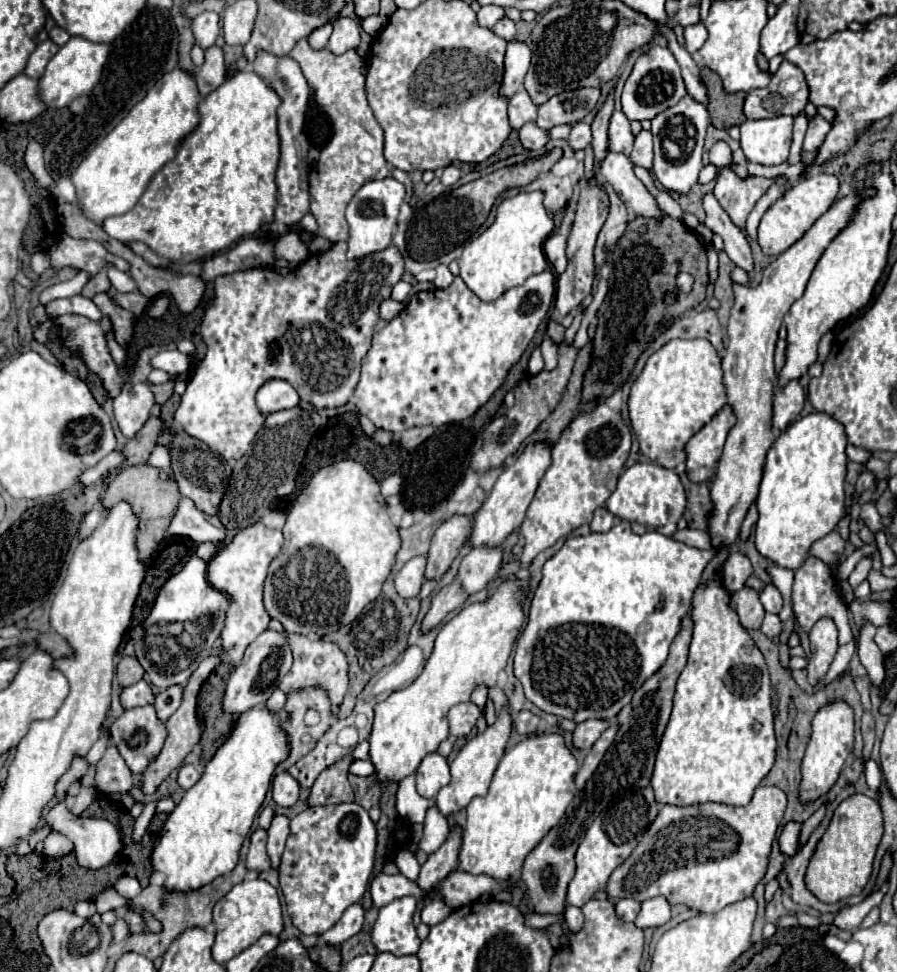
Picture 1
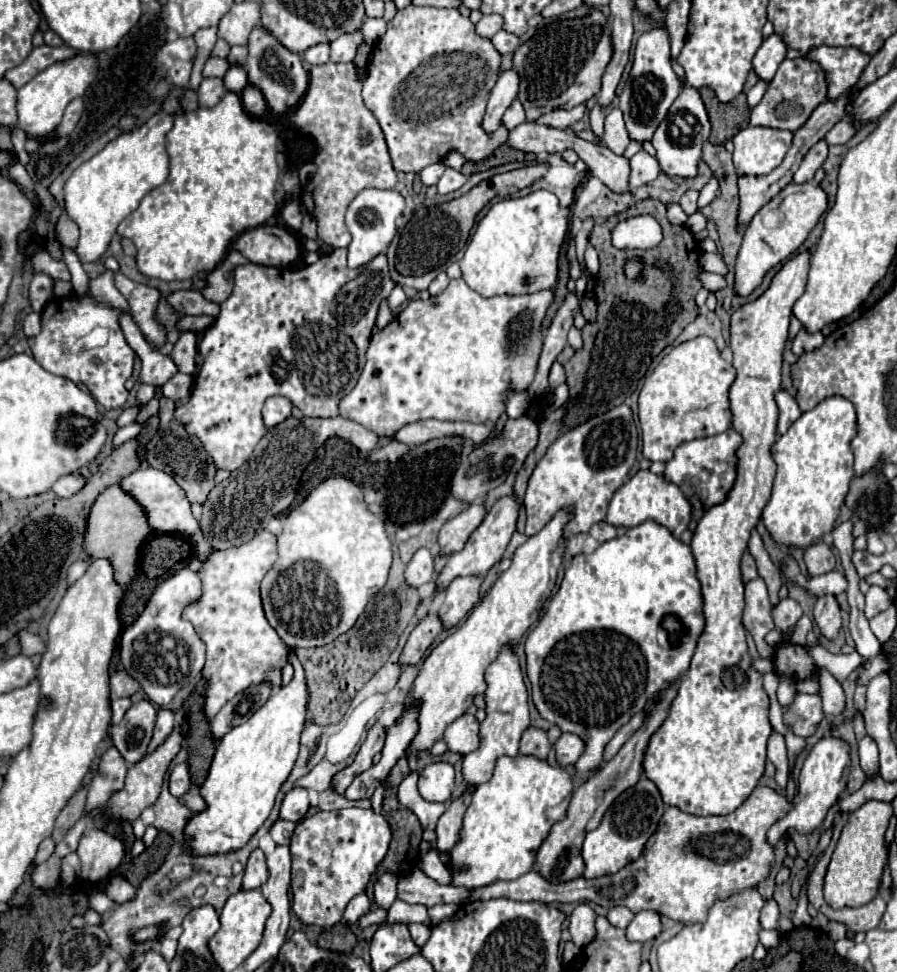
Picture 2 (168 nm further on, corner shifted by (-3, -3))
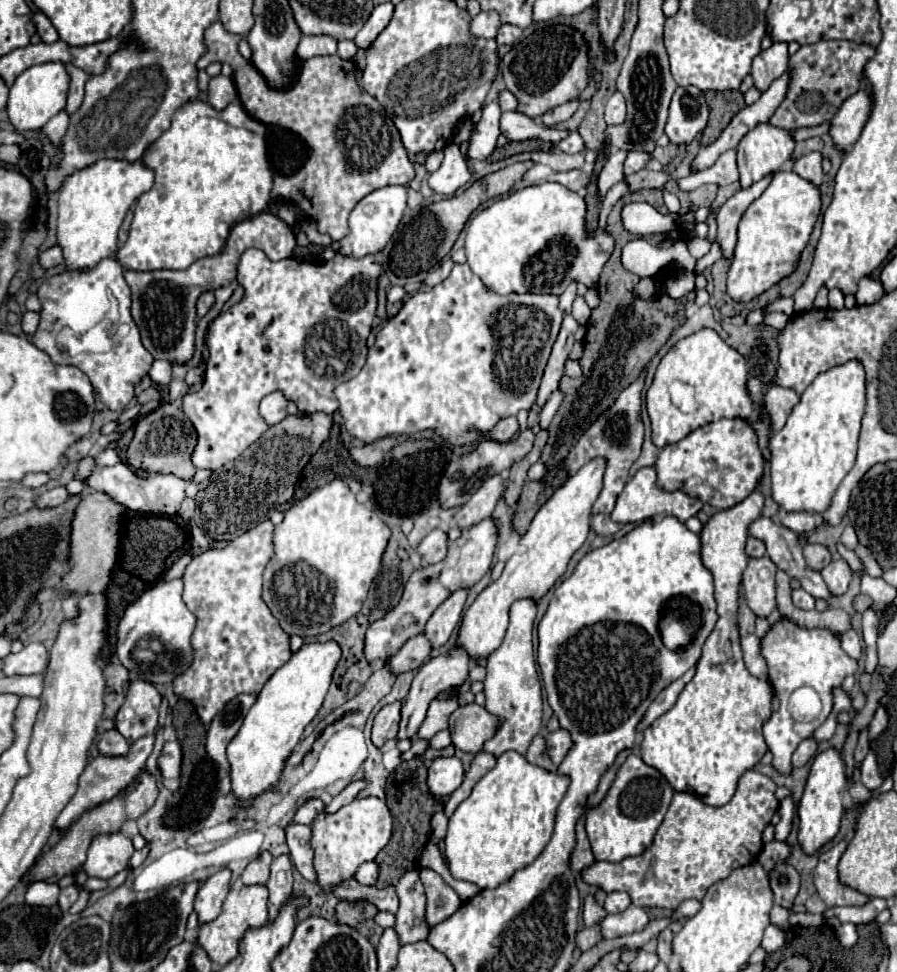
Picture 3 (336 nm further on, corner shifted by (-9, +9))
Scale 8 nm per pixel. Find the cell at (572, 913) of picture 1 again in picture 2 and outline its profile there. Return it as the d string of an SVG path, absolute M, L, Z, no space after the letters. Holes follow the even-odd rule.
M588 903L576 905L576 909L570 915L570 927L568 927L572 933L574 945L584 947L594 939L594 935L596 935L594 919L596 919L596 913Z

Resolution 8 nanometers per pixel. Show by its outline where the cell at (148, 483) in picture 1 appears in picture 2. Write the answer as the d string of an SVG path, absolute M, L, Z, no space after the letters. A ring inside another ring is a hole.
M112 485L98 495L90 511L84 549L90 553L90 557L110 557L116 569L116 581L128 585L136 575L138 553L150 531L152 529L148 525L148 515L144 513L144 507L130 493L124 493L120 485Z

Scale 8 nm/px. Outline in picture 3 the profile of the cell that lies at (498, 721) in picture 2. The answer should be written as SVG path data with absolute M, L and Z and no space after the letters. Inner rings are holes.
M524 597L514 601L510 607L510 623L504 635L502 645L490 653L486 665L486 679L484 679L484 695L486 695L486 709L500 717L500 729L494 739L484 743L484 751L500 757L506 751L516 751L526 755L530 741L542 730L542 684L536 673L534 663L534 649L532 649L532 629L536 619L538 601L532 597Z

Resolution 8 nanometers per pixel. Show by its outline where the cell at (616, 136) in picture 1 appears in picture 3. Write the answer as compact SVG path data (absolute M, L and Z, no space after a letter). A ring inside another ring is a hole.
M616 91L606 103L606 123L618 125L624 121L624 117L626 117L626 101L624 101L622 93Z

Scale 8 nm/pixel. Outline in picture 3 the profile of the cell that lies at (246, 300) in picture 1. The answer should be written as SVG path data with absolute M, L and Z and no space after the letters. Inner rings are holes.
M248 249L242 257L240 257L240 265L238 265L238 283L244 287L244 299L228 309L226 313L220 313L208 327L208 337L206 337L206 343L208 343L208 349L210 349L210 357L206 360L206 370L204 374L204 385L198 393L188 393L184 397L184 413L186 417L192 421L194 429L196 429L196 435L198 435L198 441L196 441L196 447L194 447L194 453L192 453L192 461L194 461L194 467L196 469L220 469L224 463L236 459L238 455L242 455L242 451L252 445L264 431L267 431L269 426L264 419L260 417L258 413L258 405L262 401L264 395L268 393L274 393L274 391L282 391L284 397L288 401L294 401L298 411L300 413L316 413L316 411L322 411L322 413L334 413L336 407L338 407L338 401L334 397L334 387L356 377L360 373L360 369L364 367L366 363L366 353L368 353L368 347L366 347L366 339L368 339L368 333L372 329L372 321L374 321L374 315L376 315L376 283L378 283L378 277L382 273L382 267L378 263L374 263L374 257L368 255L368 257L362 257L362 259L352 259L352 257L344 257L340 253L336 253L336 257L332 261L326 261L324 265L312 265L312 263L304 263L304 261L298 261L298 259L282 259L282 261L270 261L266 257L266 253L262 253L260 249Z

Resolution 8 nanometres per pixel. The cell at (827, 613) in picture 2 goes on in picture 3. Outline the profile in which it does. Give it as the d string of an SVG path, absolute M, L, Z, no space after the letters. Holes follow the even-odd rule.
M838 559L822 569L822 577L834 595L842 595L852 581L852 569L844 559Z

